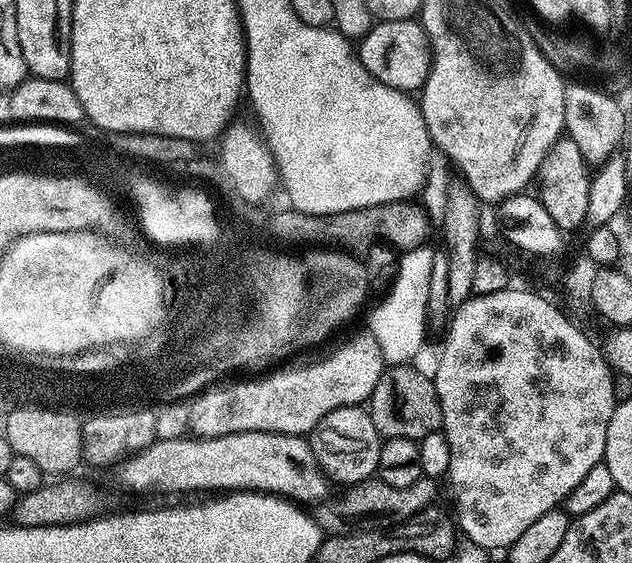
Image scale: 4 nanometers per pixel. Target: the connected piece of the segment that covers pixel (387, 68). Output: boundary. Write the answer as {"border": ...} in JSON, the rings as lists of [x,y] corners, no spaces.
{"border":[[[415,19],[373,23],[370,31],[359,41],[358,55],[362,66],[366,66],[366,70],[378,78],[378,82],[409,94],[419,93],[424,87],[432,65],[432,48],[428,44],[428,36]]]}

